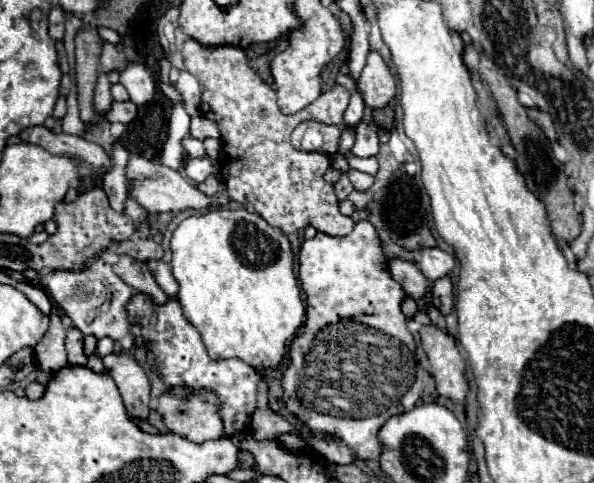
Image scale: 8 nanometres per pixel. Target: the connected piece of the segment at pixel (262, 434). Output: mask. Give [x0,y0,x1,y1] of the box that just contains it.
[250,378,292,440]

